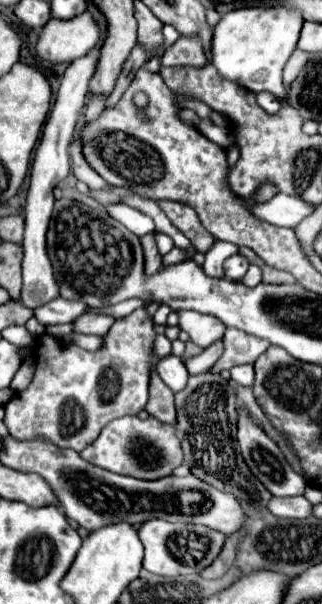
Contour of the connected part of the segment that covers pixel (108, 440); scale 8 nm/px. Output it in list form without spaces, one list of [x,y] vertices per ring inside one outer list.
[[[123,416],[113,420],[107,424],[107,428],[103,428],[99,438],[81,452],[81,456],[105,470],[141,480],[159,480],[163,476],[171,476],[173,470],[183,464],[183,448],[175,428],[155,420],[153,416],[147,420],[141,420],[139,416]]]

